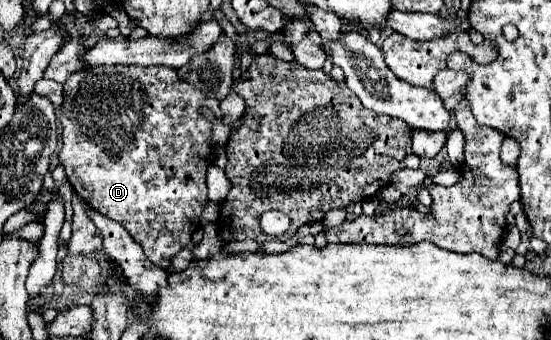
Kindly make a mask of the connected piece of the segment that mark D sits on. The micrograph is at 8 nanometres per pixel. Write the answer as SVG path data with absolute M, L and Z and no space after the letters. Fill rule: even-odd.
M117 64L85 68L73 72L63 86L65 100L59 114L63 126L63 148L59 152L59 160L65 166L67 180L79 198L107 218L119 220L133 240L143 246L145 256L167 270L173 256L191 242L191 234L199 228L199 218L207 204L205 174L207 166L213 164L213 148L211 122L201 110L207 108L213 116L221 116L217 106L219 102L207 98L203 92L197 92L197 88L179 80L177 70L165 66Z

